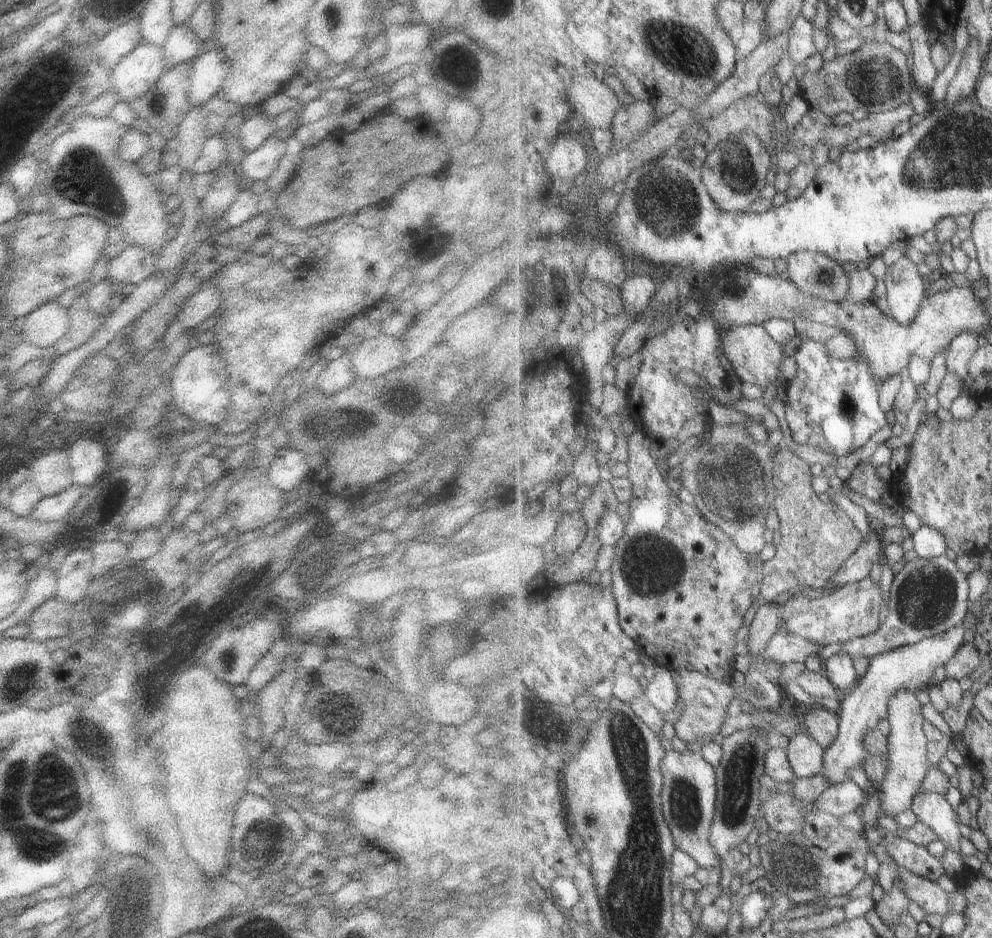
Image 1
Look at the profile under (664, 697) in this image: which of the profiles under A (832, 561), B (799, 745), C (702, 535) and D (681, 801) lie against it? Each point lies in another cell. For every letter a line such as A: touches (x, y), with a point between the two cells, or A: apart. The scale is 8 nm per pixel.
A: apart
B: apart
C: touches (665, 667)
D: apart

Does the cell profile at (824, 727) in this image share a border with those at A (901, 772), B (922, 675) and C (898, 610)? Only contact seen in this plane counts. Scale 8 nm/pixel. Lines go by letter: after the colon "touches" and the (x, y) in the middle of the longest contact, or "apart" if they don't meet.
A: apart
B: touches (836, 735)
C: apart

